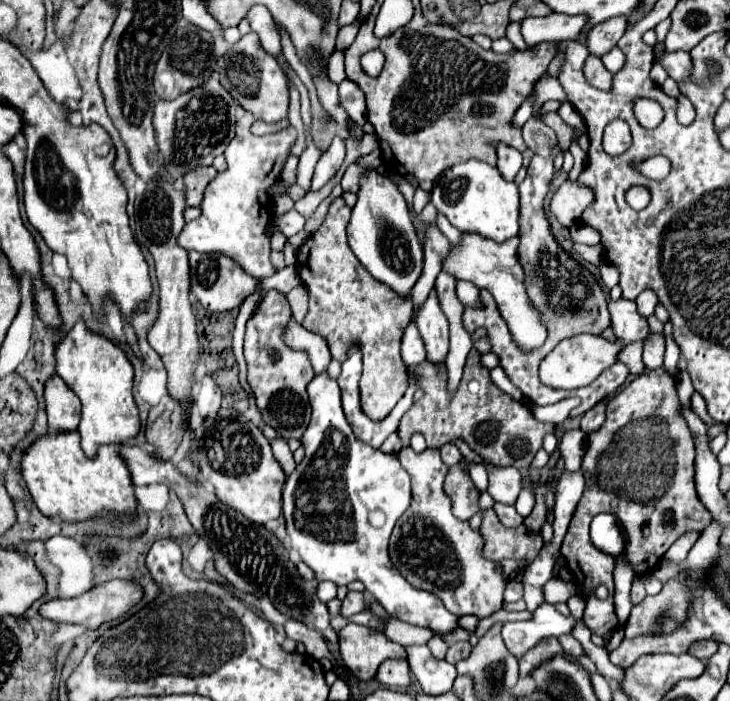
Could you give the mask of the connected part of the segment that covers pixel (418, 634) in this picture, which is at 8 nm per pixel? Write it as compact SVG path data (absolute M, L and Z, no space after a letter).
M371 601L369 611L377 615L383 621L383 633L387 639L399 643L399 645L425 645L435 633L431 629L423 629L417 625L407 625L399 621L397 617L391 617L389 613L383 613L383 607L377 601Z

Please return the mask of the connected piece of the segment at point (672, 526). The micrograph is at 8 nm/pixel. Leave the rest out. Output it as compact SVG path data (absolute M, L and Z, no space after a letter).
M663 369L645 371L625 389L621 389L607 403L605 423L587 437L591 437L591 451L587 451L583 461L591 463L591 481L587 483L575 509L561 551L577 585L605 585L609 589L607 599L599 599L593 593L585 595L583 613L583 621L595 635L609 637L617 627L617 615L613 607L613 571L617 567L617 559L593 545L589 537L589 525L593 517L599 513L615 513L627 537L623 555L633 563L631 567L635 575L645 575L647 571L653 571L655 565L659 565L663 553L681 535L689 531L701 533L711 523L711 513L695 491L693 437L679 415L675 379Z

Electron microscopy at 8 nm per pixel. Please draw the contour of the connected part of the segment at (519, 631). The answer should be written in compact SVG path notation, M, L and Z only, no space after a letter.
M541 603L531 619L505 623L501 629L501 637L507 649L515 657L521 657L531 647L535 647L543 637L551 637L551 635L559 637L563 633L571 633L575 623L577 623L575 617L563 617L559 611L555 611L553 605Z

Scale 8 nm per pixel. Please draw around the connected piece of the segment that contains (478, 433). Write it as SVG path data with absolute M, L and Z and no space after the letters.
M471 349L465 365L463 379L459 389L453 397L447 393L447 373L445 367L427 367L427 361L409 369L409 377L417 379L417 387L425 391L423 399L415 401L411 409L403 415L399 425L399 437L403 439L403 447L409 445L413 433L423 433L427 439L427 447L441 447L453 439L463 439L475 453L479 453L489 465L515 465L523 469L523 489L533 485L531 481L531 459L543 445L545 433L553 431L555 425L541 423L533 417L533 413L521 405L519 401L511 399L507 393L499 391L491 379L489 369L479 365L479 351Z

